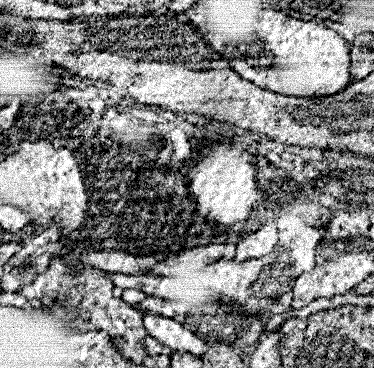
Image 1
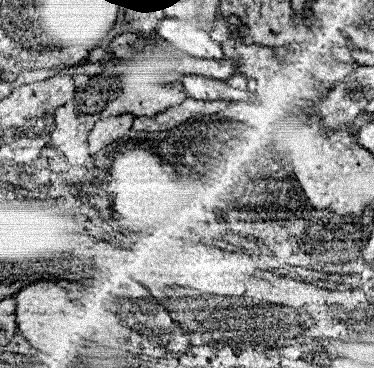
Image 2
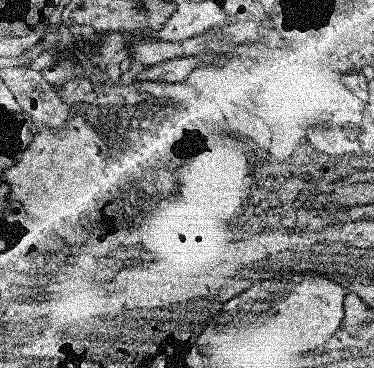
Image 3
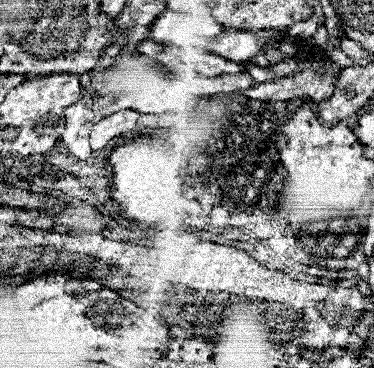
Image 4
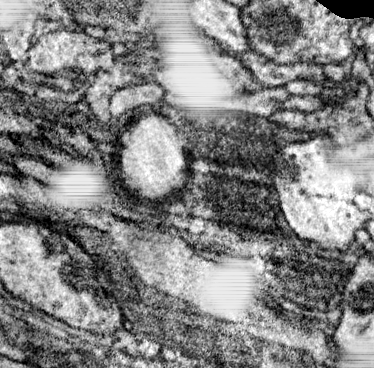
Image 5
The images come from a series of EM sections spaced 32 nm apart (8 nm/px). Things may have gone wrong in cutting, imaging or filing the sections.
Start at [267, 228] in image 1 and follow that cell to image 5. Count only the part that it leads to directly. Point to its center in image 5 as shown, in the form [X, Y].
[148, 94]

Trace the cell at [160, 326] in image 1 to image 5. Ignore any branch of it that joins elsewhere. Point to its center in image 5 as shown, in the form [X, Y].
[215, 19]

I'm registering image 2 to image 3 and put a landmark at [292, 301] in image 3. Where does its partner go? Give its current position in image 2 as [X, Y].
[67, 306]

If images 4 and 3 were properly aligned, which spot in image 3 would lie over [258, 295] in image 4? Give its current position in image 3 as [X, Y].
[107, 310]

